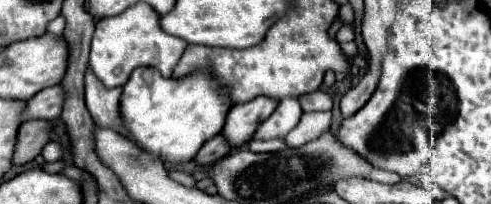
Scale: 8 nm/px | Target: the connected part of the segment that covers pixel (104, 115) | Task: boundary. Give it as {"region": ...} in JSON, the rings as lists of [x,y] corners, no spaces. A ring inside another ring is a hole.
{"region":[[[87,67],[87,71],[85,71],[85,105],[87,105],[93,121],[101,123],[101,127],[113,127],[115,131],[121,133],[121,123],[119,123],[119,115],[117,115],[119,97],[121,97],[121,89],[103,87],[103,83]]]}

